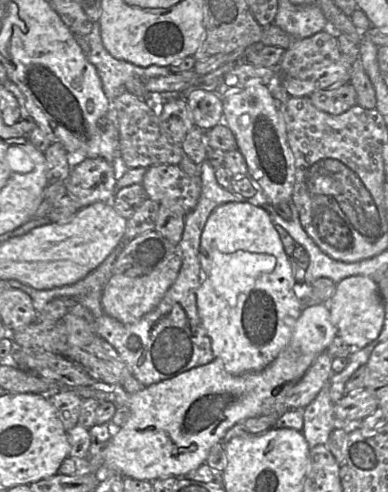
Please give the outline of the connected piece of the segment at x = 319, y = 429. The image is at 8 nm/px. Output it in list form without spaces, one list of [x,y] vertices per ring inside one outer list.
[[[326,382],[315,399],[303,411],[302,434],[310,448],[326,444],[334,429],[330,382]]]

